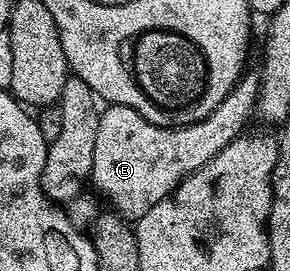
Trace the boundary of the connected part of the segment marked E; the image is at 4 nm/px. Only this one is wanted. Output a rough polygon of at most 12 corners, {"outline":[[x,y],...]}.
{"outline":[[257,75],[210,116],[155,126],[105,105],[91,185],[121,218],[146,216],[240,137]]}

